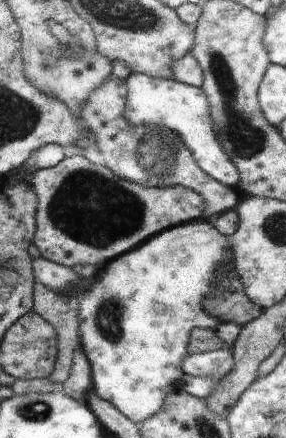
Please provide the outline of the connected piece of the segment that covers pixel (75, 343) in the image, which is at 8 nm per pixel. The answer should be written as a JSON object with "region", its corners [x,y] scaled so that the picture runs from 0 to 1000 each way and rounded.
{"region":[[[122,646],[112,708],[199,756],[203,815],[171,865],[213,879],[245,856],[259,808],[276,795],[287,799],[269,701],[217,671]]]}

